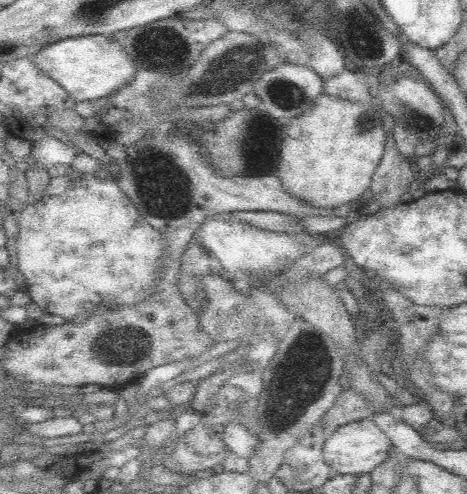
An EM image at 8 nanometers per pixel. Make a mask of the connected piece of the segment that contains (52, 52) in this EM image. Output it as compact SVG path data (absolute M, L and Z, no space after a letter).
M80 36L70 40L60 40L56 44L46 46L42 52L32 56L36 68L60 84L74 104L78 102L92 102L98 98L110 98L122 86L132 82L138 66L126 54L120 42L110 40L106 36Z

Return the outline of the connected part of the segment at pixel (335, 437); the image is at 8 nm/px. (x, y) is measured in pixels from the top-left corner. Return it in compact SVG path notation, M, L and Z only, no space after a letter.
M358 420L352 424L346 424L338 428L324 444L324 460L332 470L338 470L340 474L350 474L350 476L360 476L360 474L370 474L378 464L382 464L386 458L392 454L398 454L396 446L392 440L382 432L374 420Z

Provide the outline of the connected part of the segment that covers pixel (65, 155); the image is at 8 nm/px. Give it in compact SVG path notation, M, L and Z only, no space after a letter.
M56 136L56 138L44 138L42 142L32 144L30 162L42 166L46 172L50 172L52 168L72 170L76 156L78 156L78 150L66 146L64 142L60 142L60 136Z

